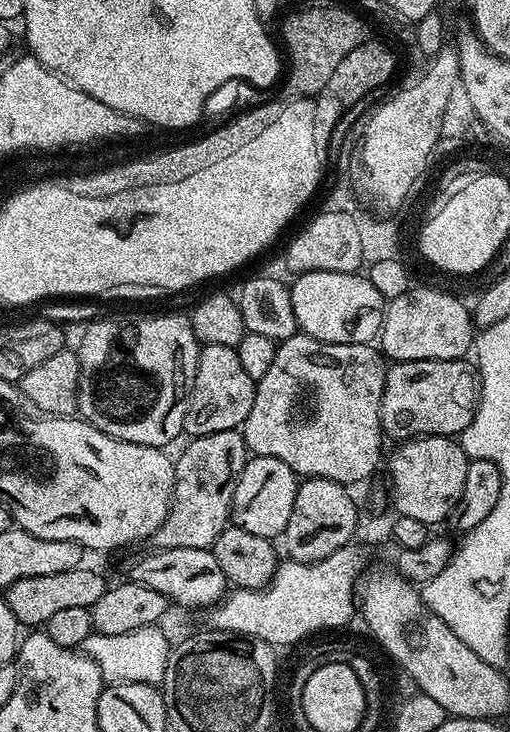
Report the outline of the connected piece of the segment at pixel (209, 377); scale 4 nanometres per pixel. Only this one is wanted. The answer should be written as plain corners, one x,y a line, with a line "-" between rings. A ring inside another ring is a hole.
203,345
196,367
195,382
188,398
184,432
189,437
237,429
243,425
253,406
256,382
246,374
240,364
235,347

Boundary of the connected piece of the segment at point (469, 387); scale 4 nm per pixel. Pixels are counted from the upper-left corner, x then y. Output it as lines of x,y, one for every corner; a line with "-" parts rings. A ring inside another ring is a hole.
467,359
393,363
384,374
380,427
395,442
422,436
455,437
470,426
479,402
478,372

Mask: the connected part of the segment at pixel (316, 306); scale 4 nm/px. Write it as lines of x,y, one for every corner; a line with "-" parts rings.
302,272
291,281
294,318
303,335
327,344
372,344
384,322
386,301
367,275
354,272

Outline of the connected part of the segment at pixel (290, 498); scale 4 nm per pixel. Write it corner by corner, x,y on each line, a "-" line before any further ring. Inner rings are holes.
257,456
247,459
236,480
231,510
233,523
250,534
275,539
283,535
290,511
293,510
294,494
298,478
290,466
276,458

